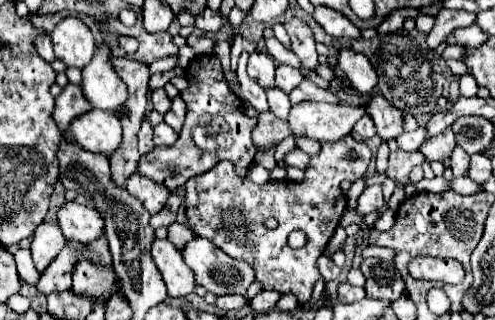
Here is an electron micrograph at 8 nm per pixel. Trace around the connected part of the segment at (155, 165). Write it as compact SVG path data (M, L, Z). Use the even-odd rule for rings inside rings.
M216 55L194 57L184 75L188 77L188 89L182 91L180 97L184 99L188 113L178 141L170 147L156 147L150 155L144 155L138 165L138 173L152 177L154 183L162 183L170 191L184 187L188 179L210 171L218 161L230 161L236 169L246 169L256 155L250 135L258 119L248 117L244 101L230 91L220 59Z

